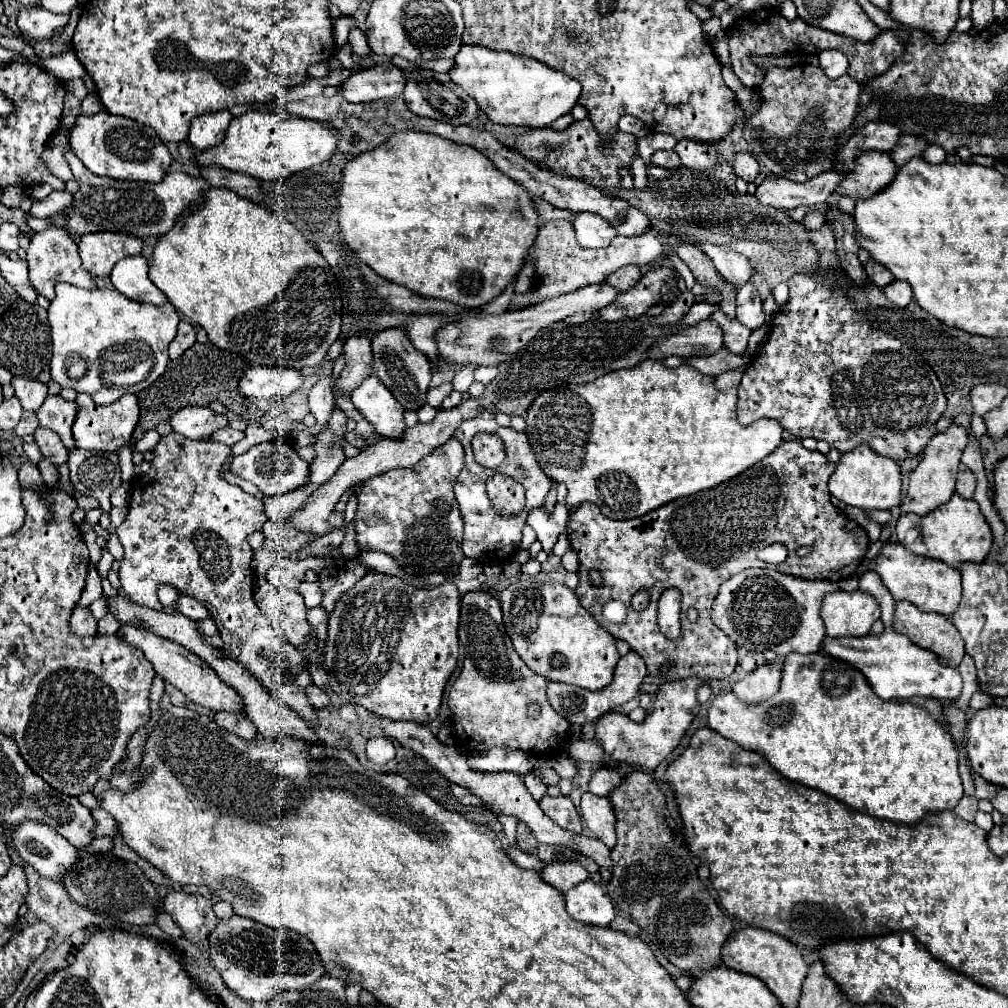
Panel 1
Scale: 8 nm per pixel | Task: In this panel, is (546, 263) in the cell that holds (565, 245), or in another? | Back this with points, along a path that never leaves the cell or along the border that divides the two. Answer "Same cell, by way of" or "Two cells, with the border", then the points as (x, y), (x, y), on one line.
Same cell, by way of (553, 250)

